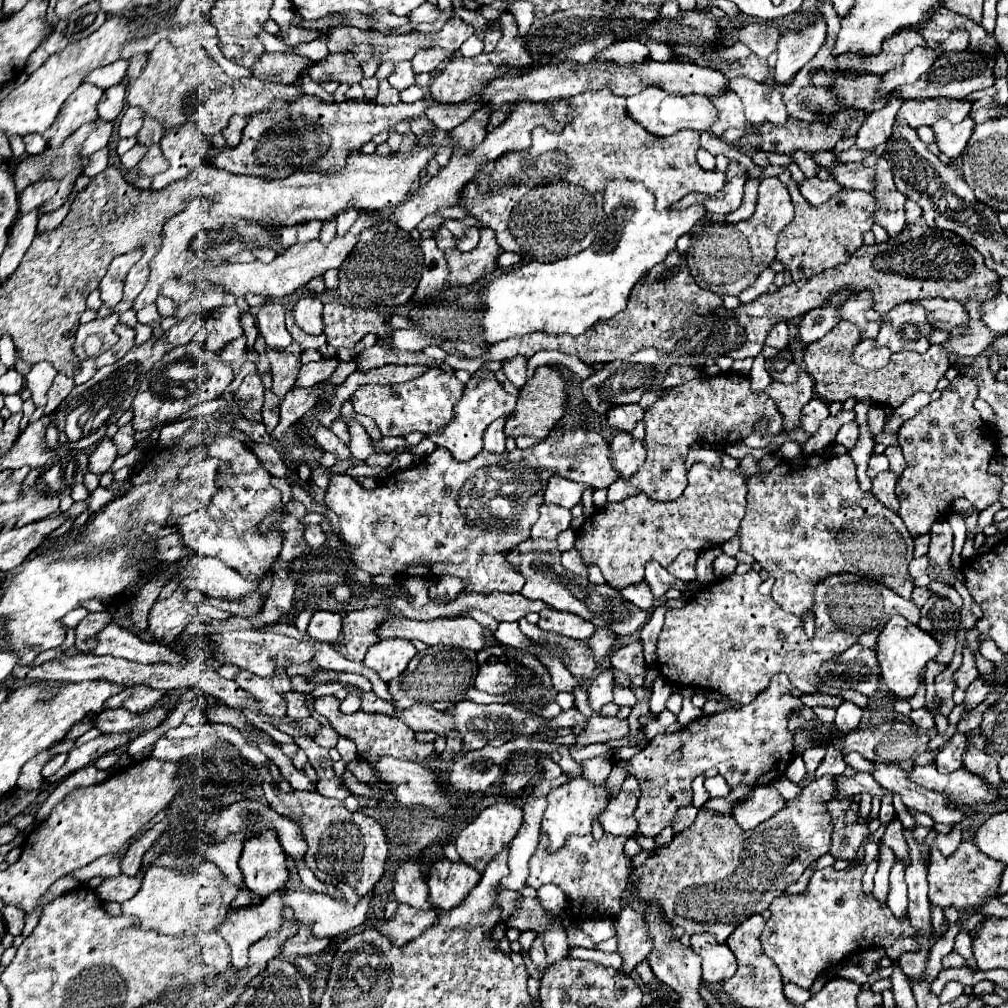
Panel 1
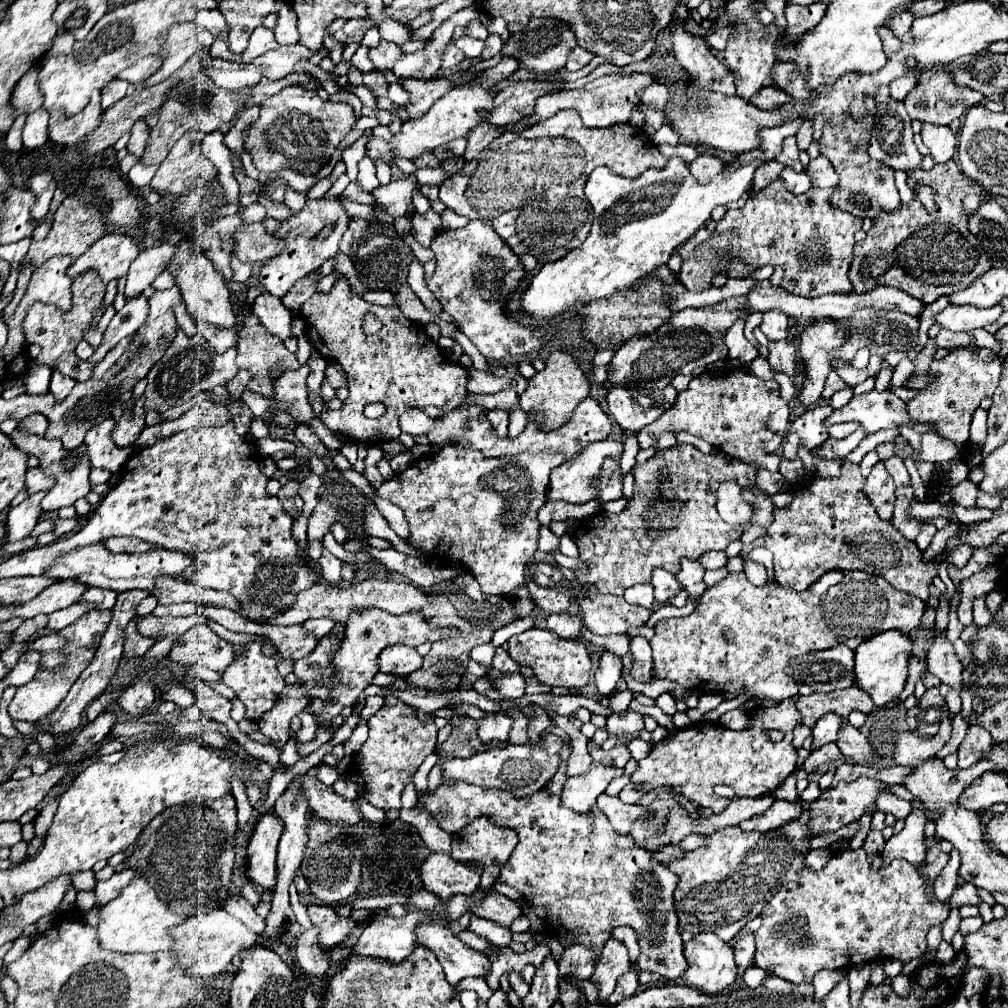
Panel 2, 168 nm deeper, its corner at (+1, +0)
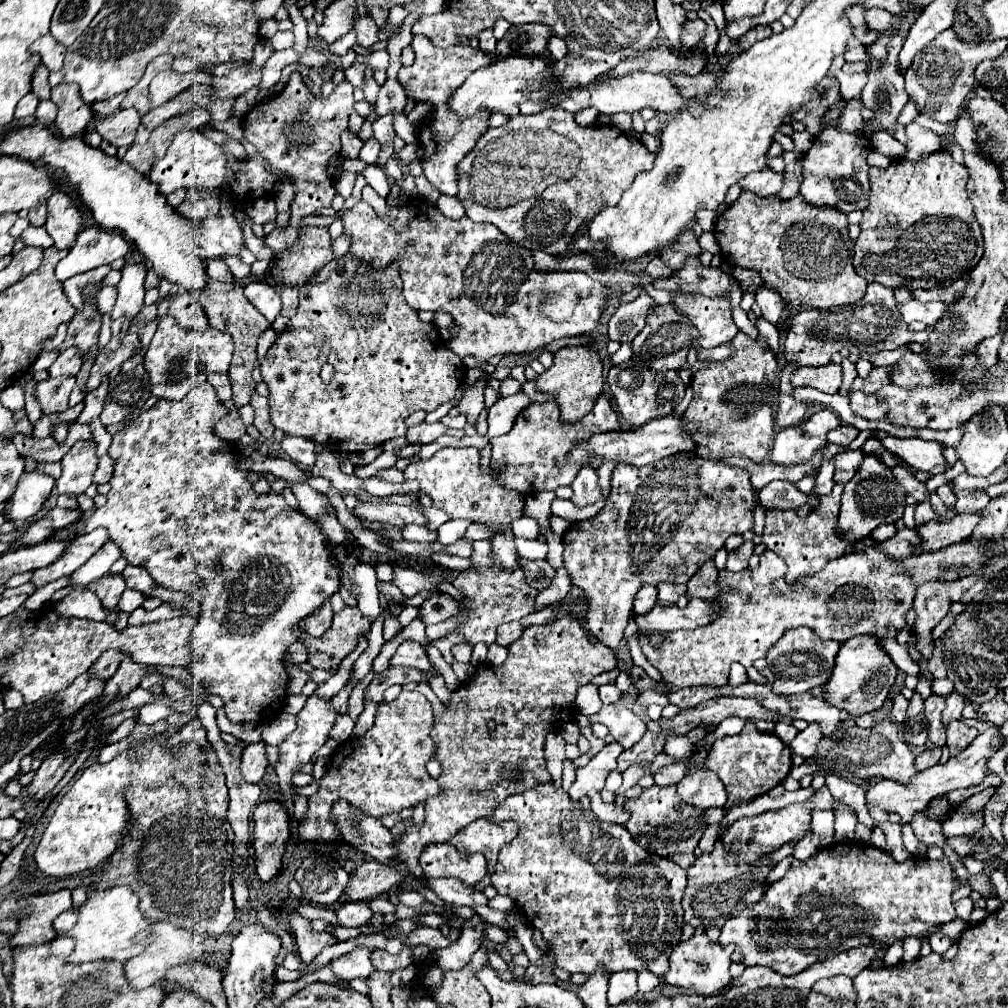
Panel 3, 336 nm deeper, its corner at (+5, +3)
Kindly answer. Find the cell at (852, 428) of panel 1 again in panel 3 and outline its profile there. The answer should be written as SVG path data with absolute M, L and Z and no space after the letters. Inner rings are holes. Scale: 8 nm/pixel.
M841 424L841 426L837 426L835 430L831 430L829 434L827 434L827 442L831 442L831 444L849 444L855 436L859 434L859 430L855 428L855 426L849 426L849 424Z

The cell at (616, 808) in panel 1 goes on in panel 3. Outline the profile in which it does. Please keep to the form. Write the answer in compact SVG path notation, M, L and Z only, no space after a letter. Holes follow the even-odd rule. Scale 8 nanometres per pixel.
M591 790L589 798L591 798L591 810L595 812L595 816L597 816L599 820L613 822L613 824L619 824L619 826L623 826L623 824L627 822L629 814L627 814L625 808L621 808L621 806L617 806L617 804L605 804L605 802L601 800L601 794L595 792L595 790Z

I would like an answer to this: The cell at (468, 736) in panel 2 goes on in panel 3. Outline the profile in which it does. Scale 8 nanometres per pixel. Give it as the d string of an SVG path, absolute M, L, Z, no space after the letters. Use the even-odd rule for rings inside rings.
M561 616L552 624L539 626L527 626L521 634L519 640L507 646L509 656L501 666L479 666L473 680L467 682L465 690L455 690L451 698L451 706L447 706L447 712L435 720L435 726L431 730L431 738L435 742L435 752L433 760L441 762L441 776L437 778L439 784L445 788L441 798L431 798L425 802L425 820L423 824L409 824L405 832L397 838L395 842L395 864L381 864L375 860L365 860L355 876L351 878L343 898L351 902L359 900L369 900L379 896L381 892L387 892L389 888L397 886L405 876L413 874L417 868L417 860L421 850L431 844L431 842L447 842L457 830L467 826L469 822L477 818L485 818L491 814L491 810L501 804L507 796L519 794L525 790L531 790L543 782L551 782L551 776L545 768L545 756L543 756L543 742L545 734L551 726L563 726L565 722L571 720L571 712L575 708L575 697L577 690L591 682L593 676L613 670L617 666L615 656L611 654L609 648L601 646L599 642L595 644L589 632L573 618ZM493 718L497 722L495 732L487 734L487 720ZM509 770L521 770L523 780L519 784L497 784L497 780L511 780Z

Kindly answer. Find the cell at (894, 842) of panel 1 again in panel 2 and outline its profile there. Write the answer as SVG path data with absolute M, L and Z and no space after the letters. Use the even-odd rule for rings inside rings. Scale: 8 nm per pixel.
M859 847L833 853L831 861L827 861L821 871L811 871L809 867L805 867L803 871L799 871L797 881L783 883L781 891L763 907L763 921L755 933L757 949L753 965L791 983L811 983L813 975L821 969L843 969L849 965L861 965L891 957L899 961L923 957L927 951L929 929L941 925L951 911L949 901L941 903L935 895L925 893L925 881L933 881L941 873L941 869L949 861L949 855L939 847L933 847L927 859L929 861L921 869L909 865L909 861L905 859L893 859L885 867L881 857L869 861L865 849Z

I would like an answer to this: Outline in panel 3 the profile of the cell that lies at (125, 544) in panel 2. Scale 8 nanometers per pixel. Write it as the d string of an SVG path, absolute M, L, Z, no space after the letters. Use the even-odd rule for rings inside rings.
M95 528L89 534L77 536L71 544L67 554L63 554L63 558L59 558L53 566L47 566L43 570L35 570L31 576L31 584L35 584L35 588L41 588L57 578L69 576L73 574L77 568L81 568L103 544L107 544L111 538L107 534L107 530L103 528Z

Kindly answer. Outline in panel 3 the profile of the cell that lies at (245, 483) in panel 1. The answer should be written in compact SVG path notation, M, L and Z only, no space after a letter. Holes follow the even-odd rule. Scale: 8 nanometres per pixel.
M205 382L205 384L197 386L197 388L193 388L179 402L159 400L153 408L143 412L131 426L127 426L123 432L115 434L113 442L111 442L111 448L109 448L109 456L115 460L115 472L113 472L113 476L109 480L111 490L107 492L107 504L103 508L95 508L91 512L91 516L85 522L83 532L91 532L91 530L95 530L99 526L107 528L111 540L121 548L121 554L123 554L123 558L129 564L147 568L147 572L151 574L151 578L159 586L165 586L169 590L189 592L201 602L199 624L197 624L197 628L191 634L191 646L195 650L195 660L189 666L189 670L201 682L205 682L205 688L211 694L219 694L225 700L225 712L227 712L227 718L231 722L254 722L252 724L260 725L267 724L272 720L260 718L273 718L284 707L289 678L287 672L285 672L285 666L283 666L283 654L289 648L289 644L295 642L295 638L291 634L291 626L301 624L301 620L305 620L309 614L313 614L317 608L321 608L321 604L339 590L341 574L339 574L337 568L333 568L333 564L329 560L329 552L327 552L327 546L325 546L327 538L321 532L317 522L307 518L303 512L291 508L281 494L263 494L261 496L261 494L253 492L253 484L247 478L249 472L241 468L239 458L233 454L233 444L223 440L223 438L219 438L215 434L215 424L223 416L227 416L227 412L229 410L217 398L215 388L211 388L211 384Z

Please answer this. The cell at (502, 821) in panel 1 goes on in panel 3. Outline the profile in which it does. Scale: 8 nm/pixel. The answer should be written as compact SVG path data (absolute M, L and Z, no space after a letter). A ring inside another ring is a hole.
M479 818L479 822L471 822L471 826L459 830L459 834L455 834L455 838L451 838L449 842L463 854L481 852L487 858L489 872L479 884L475 884L477 890L483 890L491 882L491 874L495 870L495 862L501 846L511 842L515 836L517 836L517 824L511 820L493 824L487 818Z

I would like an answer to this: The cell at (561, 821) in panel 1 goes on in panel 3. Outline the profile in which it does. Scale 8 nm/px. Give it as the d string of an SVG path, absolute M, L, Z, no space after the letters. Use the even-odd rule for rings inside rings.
M613 742L607 744L587 766L577 770L577 778L573 782L573 786L569 788L569 796L573 802L581 800L583 796L587 796L589 790L603 790L605 778L611 770L617 768L617 756L623 752L623 748Z

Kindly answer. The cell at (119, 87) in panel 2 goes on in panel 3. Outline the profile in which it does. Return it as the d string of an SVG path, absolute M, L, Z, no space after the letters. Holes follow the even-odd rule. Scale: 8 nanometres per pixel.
M125 92L117 94L117 96L113 96L113 98L107 98L107 100L101 100L101 102L95 102L91 108L93 108L95 114L99 114L99 116L109 116L109 114L113 114L115 110L119 110L119 104L121 104L123 96L125 96Z

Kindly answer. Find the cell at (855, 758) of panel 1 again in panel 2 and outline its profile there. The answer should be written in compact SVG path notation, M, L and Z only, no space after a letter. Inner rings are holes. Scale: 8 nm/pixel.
M827 713L823 715L817 725L813 727L813 743L811 743L811 749L819 749L827 743L833 743L837 739L837 731L839 731L839 725L841 725L841 717L835 715L835 713Z

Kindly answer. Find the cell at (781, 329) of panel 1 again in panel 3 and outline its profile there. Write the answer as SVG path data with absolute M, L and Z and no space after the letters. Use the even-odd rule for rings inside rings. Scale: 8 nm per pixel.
M763 284L763 286L757 288L757 304L763 312L763 318L777 326L777 322L781 318L781 312L783 312L783 306L785 306L783 298L773 288Z

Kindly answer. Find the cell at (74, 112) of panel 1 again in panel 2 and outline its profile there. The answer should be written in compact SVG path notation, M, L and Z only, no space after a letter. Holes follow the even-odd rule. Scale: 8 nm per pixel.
M93 93L91 103L81 113L65 117L65 119L55 119L55 115L51 115L49 139L59 145L79 143L83 137L87 137L89 133L93 133L99 127L101 113L103 113L101 111L101 93Z

